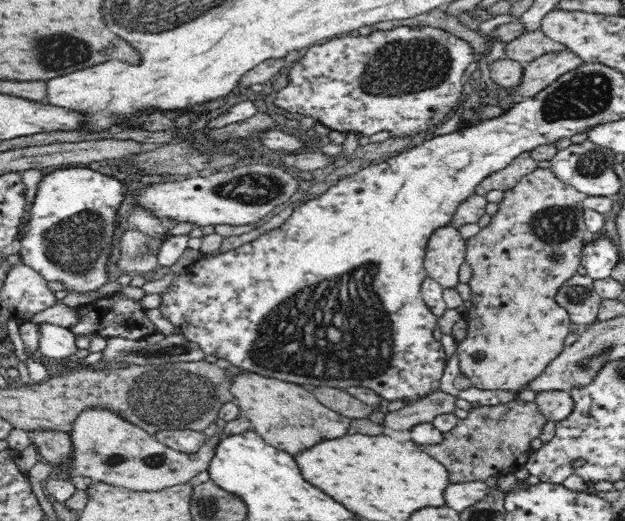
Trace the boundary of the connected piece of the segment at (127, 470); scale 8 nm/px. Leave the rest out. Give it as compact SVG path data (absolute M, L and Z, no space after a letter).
M88 406L81 409L72 427L67 431L71 443L71 454L65 462L53 464L49 461L37 461L27 473L31 483L40 480L48 480L50 473L56 469L59 476L66 478L88 477L92 482L104 482L116 487L130 489L137 492L151 492L185 484L196 477L198 473L206 470L210 458L213 456L213 447L222 434L242 433L244 430L252 430L252 422L246 414L240 413L238 417L227 421L223 431L219 431L214 437L207 438L205 444L194 453L182 453L160 443L153 435L150 435L140 426L125 420L104 406Z

